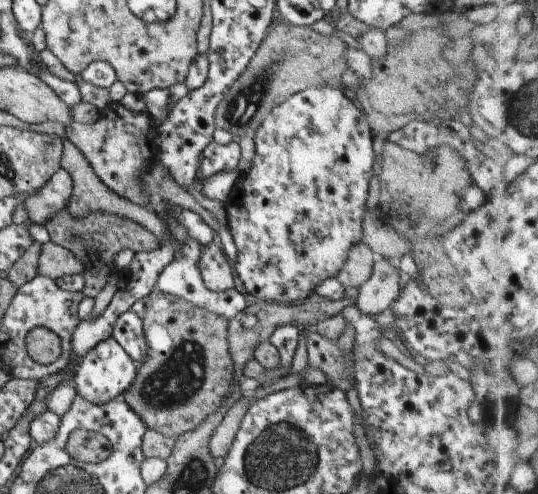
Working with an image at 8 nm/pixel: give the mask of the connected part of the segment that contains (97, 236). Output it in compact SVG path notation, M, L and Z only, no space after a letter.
M66 208L54 215L44 227L49 232L53 243L71 251L84 263L86 270L82 275L85 278L85 287L82 292L85 296L92 298L95 298L106 286L105 279L114 267L115 256L118 251L124 249L130 249L133 253L151 251L161 244L155 231L123 217L98 211L91 212L84 218L72 218Z

